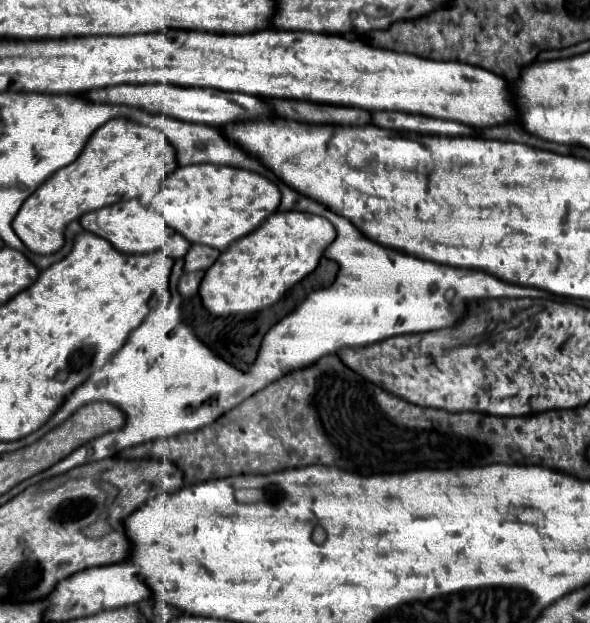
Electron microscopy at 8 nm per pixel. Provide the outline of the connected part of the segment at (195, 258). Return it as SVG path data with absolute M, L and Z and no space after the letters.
M192 245L184 257L184 271L206 271L214 259L220 255L220 251L210 249L210 247L202 247L202 245Z

